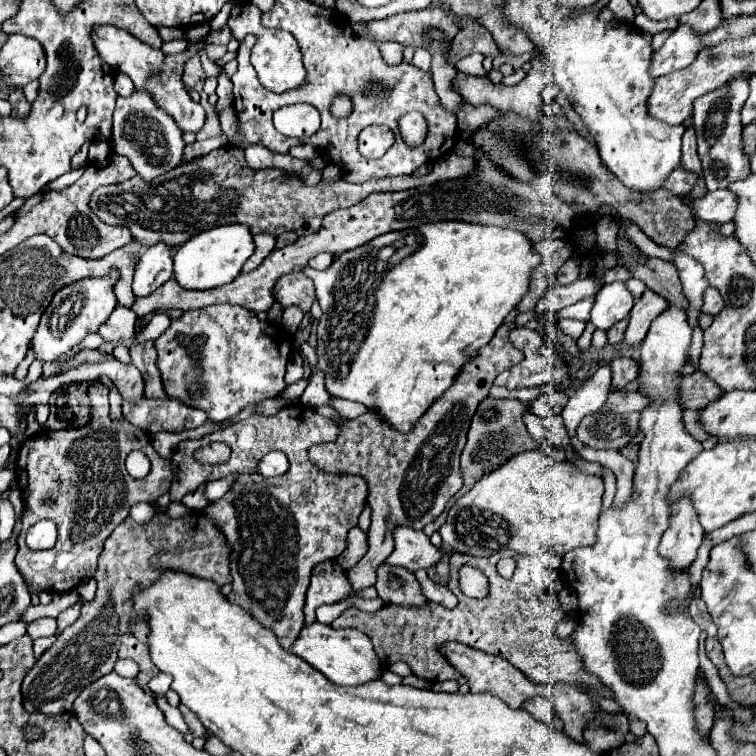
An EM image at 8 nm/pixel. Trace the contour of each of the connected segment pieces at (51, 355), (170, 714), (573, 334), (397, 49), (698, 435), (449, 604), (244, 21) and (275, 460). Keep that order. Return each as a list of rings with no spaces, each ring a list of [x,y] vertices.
[[[112,270],[106,276],[84,278],[84,280],[78,280],[74,284],[68,284],[68,286],[60,288],[54,294],[52,302],[48,304],[48,308],[44,310],[44,316],[42,316],[42,320],[38,324],[38,330],[36,330],[36,336],[32,338],[32,348],[36,352],[36,358],[44,360],[44,362],[52,362],[58,356],[66,354],[86,334],[96,332],[96,328],[100,328],[100,324],[104,324],[104,320],[116,308],[114,282],[118,278],[120,278],[120,274],[116,270]]]
[[[156,698],[156,704],[158,704],[160,710],[164,712],[164,718],[166,718],[166,722],[168,722],[172,728],[176,728],[176,730],[182,732],[182,734],[188,734],[188,726],[186,726],[186,722],[184,722],[184,718],[182,718],[182,714],[180,714],[178,708],[172,708],[172,706],[166,702],[166,698]]]
[[[564,318],[564,320],[560,320],[560,328],[562,328],[562,332],[566,332],[570,338],[578,340],[578,338],[582,336],[584,328],[586,328],[586,322],[582,322],[582,320],[572,320],[572,318]]]
[[[381,42],[376,46],[380,48],[382,52],[382,58],[386,64],[398,64],[398,60],[402,60],[402,50],[404,46],[402,44],[396,44],[396,42]]]
[[[684,409],[682,414],[682,420],[686,430],[699,442],[703,443],[708,438],[710,438],[710,435],[706,434],[704,430],[702,430],[702,425],[698,420],[697,410]]]
[[[418,570],[418,572],[416,572],[416,578],[418,578],[418,582],[420,582],[422,594],[424,594],[428,600],[432,600],[432,602],[436,602],[436,604],[442,604],[444,608],[456,608],[458,598],[456,598],[446,586],[440,586],[440,584],[432,582],[432,580],[428,578],[426,570]]]
[[[244,4],[242,8],[234,8],[230,14],[230,20],[228,20],[228,26],[232,28],[234,38],[244,40],[246,34],[260,32],[260,28],[262,28],[260,16],[262,16],[262,12],[256,6]]]
[[[270,452],[260,460],[260,466],[256,468],[256,474],[260,476],[282,476],[284,472],[288,472],[288,458],[282,452]]]

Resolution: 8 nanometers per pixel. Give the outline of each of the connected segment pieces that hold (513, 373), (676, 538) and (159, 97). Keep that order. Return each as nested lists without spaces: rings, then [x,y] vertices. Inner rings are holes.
[[[514,328],[510,332],[510,342],[524,354],[524,360],[504,372],[494,380],[494,386],[506,386],[510,390],[560,384],[568,376],[566,364],[556,352],[548,348],[542,336],[528,328]]]
[[[678,500],[672,504],[670,526],[662,534],[658,554],[670,562],[676,572],[686,572],[696,560],[696,550],[704,538],[704,530],[696,520],[692,500]]]
[[[102,24],[102,26],[94,26],[94,30],[90,32],[92,36],[92,42],[94,42],[94,48],[98,50],[100,58],[128,74],[134,82],[136,88],[148,88],[154,96],[156,96],[156,102],[160,102],[160,108],[164,108],[168,114],[172,114],[172,118],[176,120],[176,124],[180,126],[182,132],[198,132],[202,126],[204,126],[204,120],[206,120],[206,114],[204,114],[204,108],[198,104],[198,102],[192,102],[184,84],[182,84],[182,72],[184,72],[184,62],[198,54],[198,50],[204,48],[202,42],[198,44],[192,44],[188,52],[184,54],[174,54],[174,56],[166,56],[162,50],[154,50],[150,48],[148,44],[144,44],[142,40],[134,38],[130,32],[124,32],[116,26],[110,26],[110,24]]]

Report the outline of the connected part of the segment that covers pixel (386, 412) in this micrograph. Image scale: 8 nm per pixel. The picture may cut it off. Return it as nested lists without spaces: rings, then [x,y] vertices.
[[[436,222],[436,224],[422,224],[416,228],[400,230],[400,232],[388,232],[382,236],[376,236],[364,246],[352,248],[350,252],[342,252],[334,264],[328,270],[316,272],[312,268],[306,268],[304,274],[310,276],[316,284],[316,296],[322,308],[322,318],[318,320],[318,362],[316,368],[324,372],[324,384],[326,392],[332,398],[344,398],[352,402],[364,404],[370,412],[376,412],[386,424],[390,424],[398,432],[410,432],[414,424],[420,420],[420,416],[430,408],[432,400],[442,396],[458,376],[460,368],[476,358],[476,352],[486,346],[498,326],[504,322],[508,312],[522,300],[522,296],[528,292],[528,282],[530,282],[530,272],[542,262],[540,254],[534,252],[534,246],[530,240],[516,232],[516,230],[504,230],[496,226],[478,226],[478,224],[464,224],[464,222]]]

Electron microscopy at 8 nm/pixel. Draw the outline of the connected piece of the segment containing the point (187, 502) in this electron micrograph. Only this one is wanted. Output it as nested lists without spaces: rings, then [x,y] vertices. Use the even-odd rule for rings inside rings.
[[[196,490],[196,492],[192,492],[190,496],[184,496],[184,500],[182,500],[182,504],[184,506],[188,506],[188,508],[192,508],[192,510],[204,510],[208,504],[210,504],[210,500],[206,498],[206,494],[204,494],[204,490]]]

